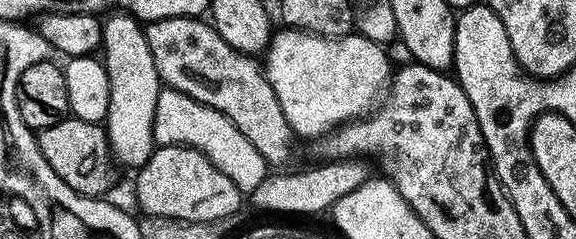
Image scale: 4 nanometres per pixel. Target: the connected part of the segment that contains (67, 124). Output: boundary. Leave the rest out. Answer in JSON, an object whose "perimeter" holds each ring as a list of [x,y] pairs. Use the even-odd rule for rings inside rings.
{"perimeter":[[[67,118],[56,122],[56,126],[48,126],[37,133],[38,149],[44,154],[44,162],[60,174],[72,190],[76,190],[81,196],[93,196],[102,198],[106,191],[114,184],[115,161],[110,151],[110,141],[106,138],[105,127],[101,123],[93,124]]]}

